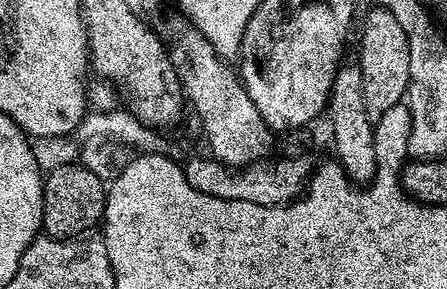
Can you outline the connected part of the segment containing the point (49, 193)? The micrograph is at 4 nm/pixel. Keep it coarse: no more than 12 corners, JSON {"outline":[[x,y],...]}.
{"outline":[[78,162],[46,172],[43,226],[78,240],[100,226],[107,187]]}

